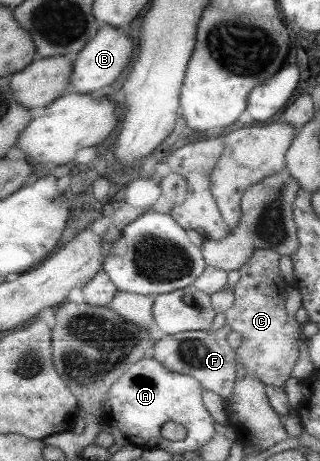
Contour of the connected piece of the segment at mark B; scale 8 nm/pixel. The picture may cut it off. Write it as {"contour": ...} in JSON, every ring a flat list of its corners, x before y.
{"contour":[[101,24,97,35,88,41,86,47,73,60,70,90,90,94,105,85,111,85,129,65,133,51,135,51,135,43,133,43,133,32,130,28,122,29,109,24]]}

